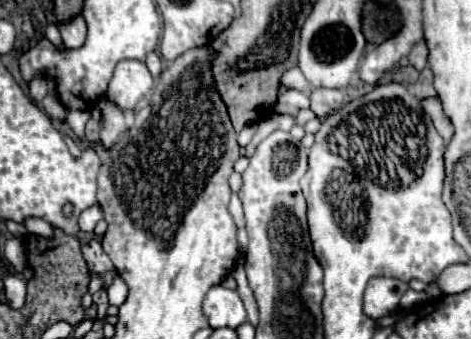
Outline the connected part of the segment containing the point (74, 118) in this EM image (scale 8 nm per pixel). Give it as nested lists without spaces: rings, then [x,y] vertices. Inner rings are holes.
[[[68,111],[66,113],[66,123],[70,125],[70,129],[76,133],[80,141],[84,141],[84,125],[88,119],[90,119],[88,111]]]

